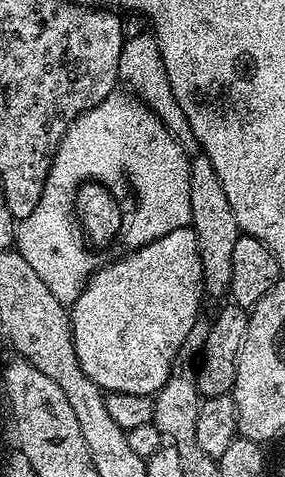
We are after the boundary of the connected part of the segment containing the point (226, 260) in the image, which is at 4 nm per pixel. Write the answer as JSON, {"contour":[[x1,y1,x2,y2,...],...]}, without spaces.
{"contour":[[198,153,190,160,190,180,188,181,188,201,192,201,192,217,190,226,196,233,196,241,200,245,200,265,202,266,202,285,207,296,218,299,230,290,232,281,232,253,235,252,236,241,240,234,236,213,232,213,232,205,228,205,228,196,224,193,224,185,220,185,220,177,216,177,216,169,212,169,212,161]]}

